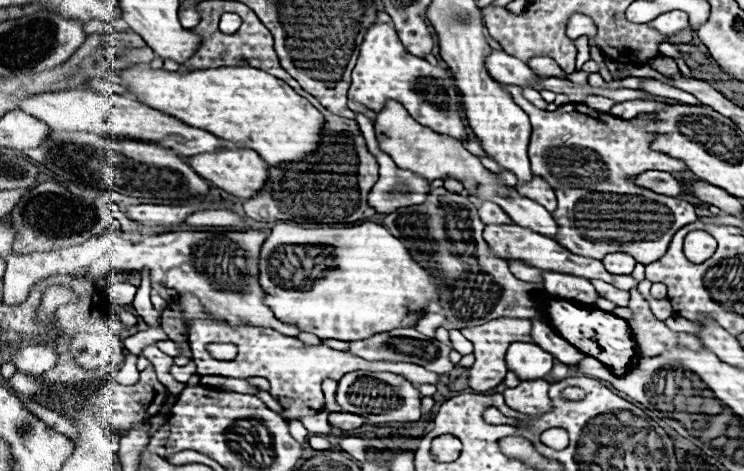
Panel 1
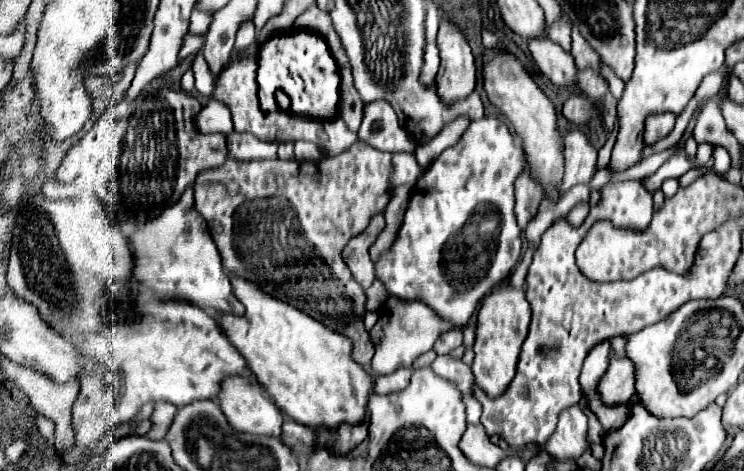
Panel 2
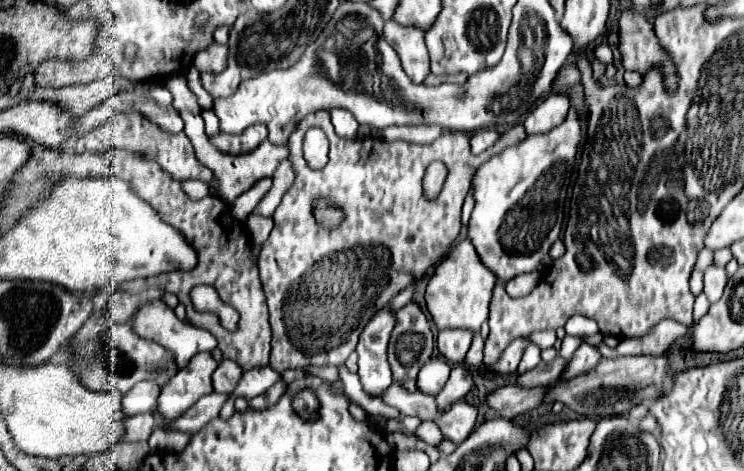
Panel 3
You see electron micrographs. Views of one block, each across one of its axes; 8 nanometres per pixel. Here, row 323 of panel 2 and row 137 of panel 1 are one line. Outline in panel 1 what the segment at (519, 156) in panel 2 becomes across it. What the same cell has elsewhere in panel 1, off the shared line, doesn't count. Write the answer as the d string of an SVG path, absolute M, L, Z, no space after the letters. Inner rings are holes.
M388 24L370 26L360 48L358 64L352 72L348 100L364 104L372 112L380 112L386 100L396 100L410 112L410 116L414 116L414 120L432 128L434 132L462 142L468 140L466 126L462 122L462 98L448 70L412 56L400 42L396 30Z

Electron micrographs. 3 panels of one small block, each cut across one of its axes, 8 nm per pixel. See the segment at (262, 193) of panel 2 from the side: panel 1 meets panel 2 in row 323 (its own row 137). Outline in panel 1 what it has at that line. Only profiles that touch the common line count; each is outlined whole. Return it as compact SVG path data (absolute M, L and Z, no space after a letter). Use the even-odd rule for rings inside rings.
M314 96L308 100L324 114L322 142L314 154L298 162L270 166L264 188L244 202L246 216L260 222L290 220L298 224L356 222L374 216L376 210L368 204L368 194L378 182L378 164L366 150L366 142L356 120L346 120L328 112Z

